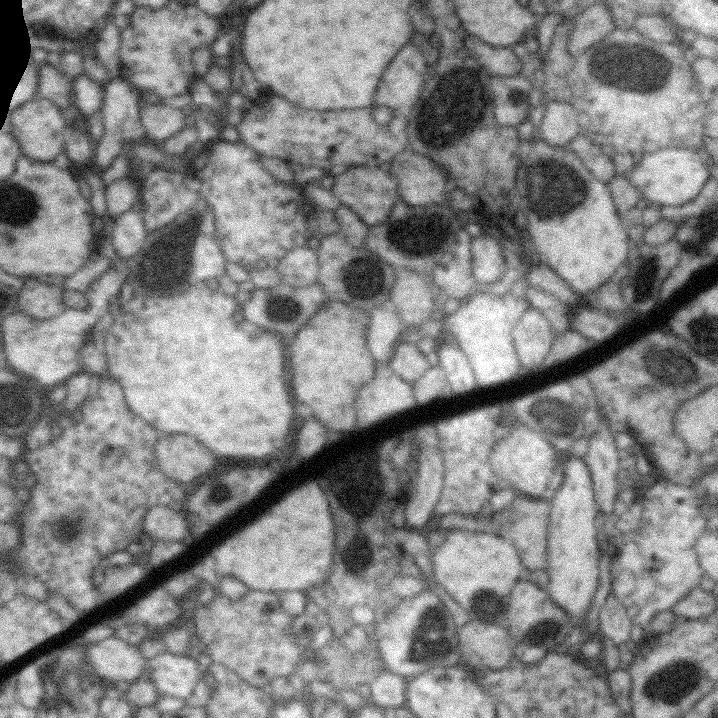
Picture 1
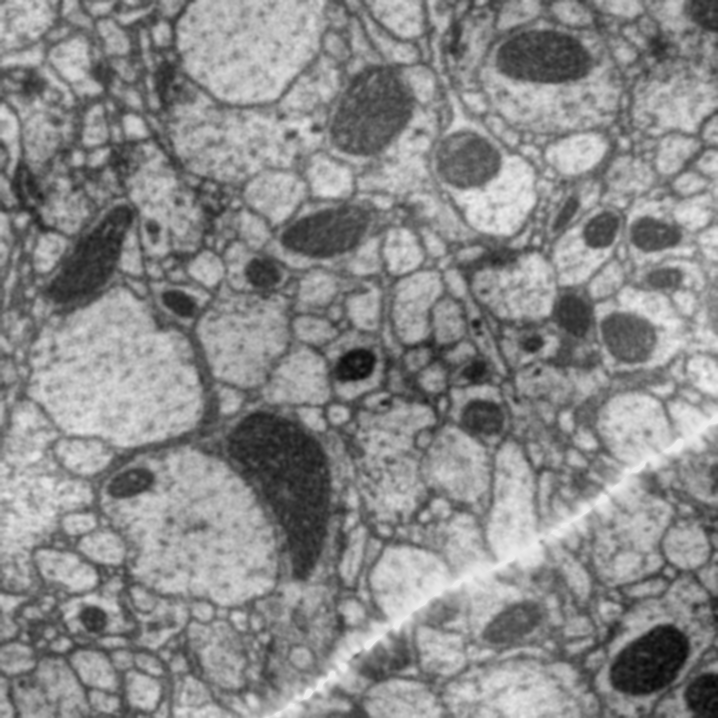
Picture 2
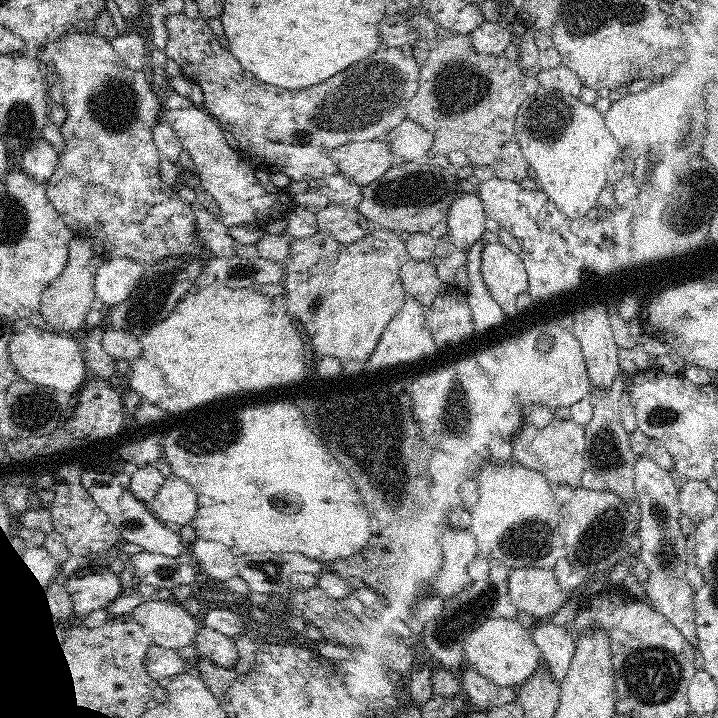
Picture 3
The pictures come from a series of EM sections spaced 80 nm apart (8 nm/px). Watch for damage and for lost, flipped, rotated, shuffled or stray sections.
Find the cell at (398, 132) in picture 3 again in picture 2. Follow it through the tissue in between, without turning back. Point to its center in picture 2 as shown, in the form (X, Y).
(328, 180)

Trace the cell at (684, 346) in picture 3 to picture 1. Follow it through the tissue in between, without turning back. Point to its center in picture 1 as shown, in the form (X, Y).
(699, 419)

